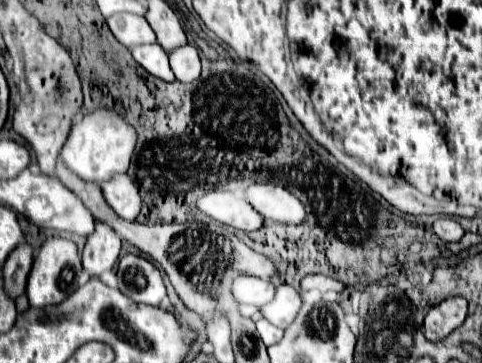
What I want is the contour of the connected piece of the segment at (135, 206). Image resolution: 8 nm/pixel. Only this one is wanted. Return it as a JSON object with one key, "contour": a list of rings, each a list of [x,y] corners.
{"contour":[[[127,174],[113,176],[113,180],[107,180],[101,184],[103,196],[107,204],[123,218],[133,222],[141,210],[141,196],[135,184]]]}

